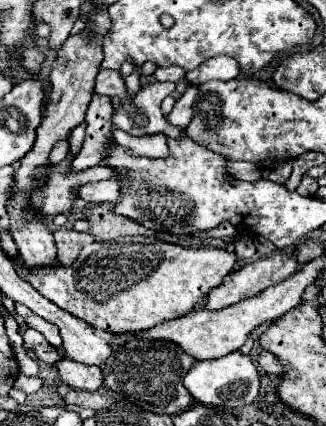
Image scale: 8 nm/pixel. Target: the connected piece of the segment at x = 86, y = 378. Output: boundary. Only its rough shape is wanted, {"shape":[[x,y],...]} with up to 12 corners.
{"shape":[[61,359],[55,367],[69,387],[95,391],[101,367]]}

